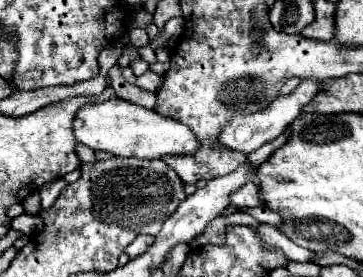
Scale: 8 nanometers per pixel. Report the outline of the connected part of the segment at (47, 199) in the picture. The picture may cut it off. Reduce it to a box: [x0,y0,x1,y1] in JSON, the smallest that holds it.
[40,177,68,209]

